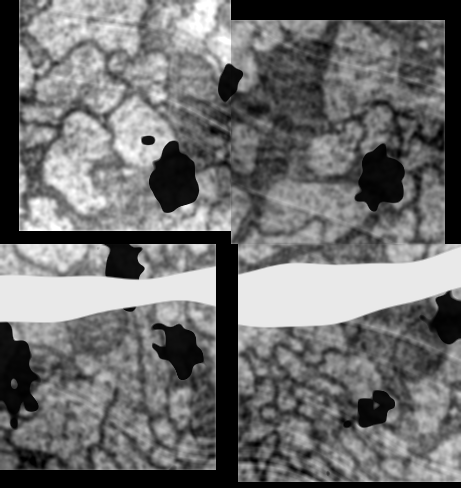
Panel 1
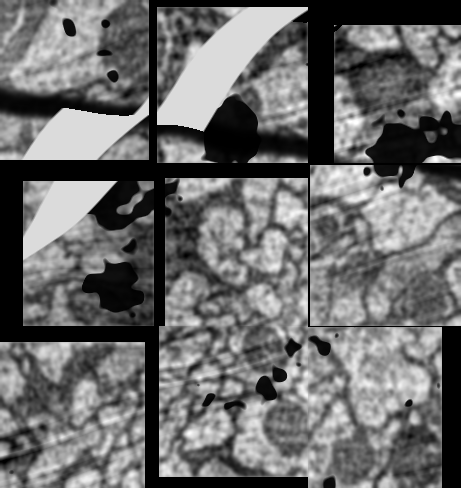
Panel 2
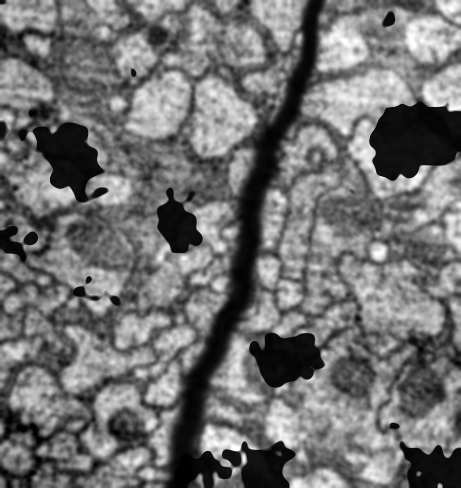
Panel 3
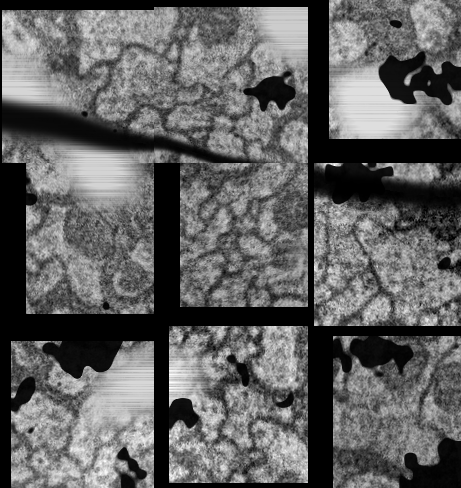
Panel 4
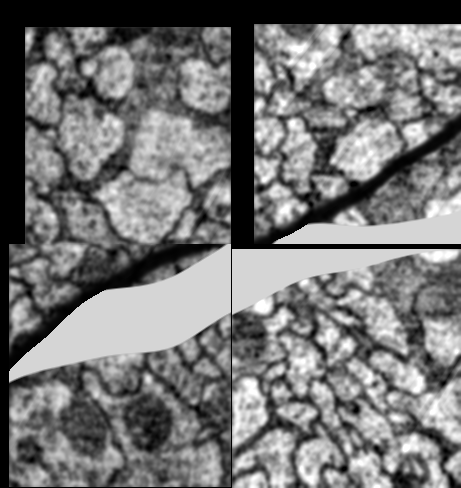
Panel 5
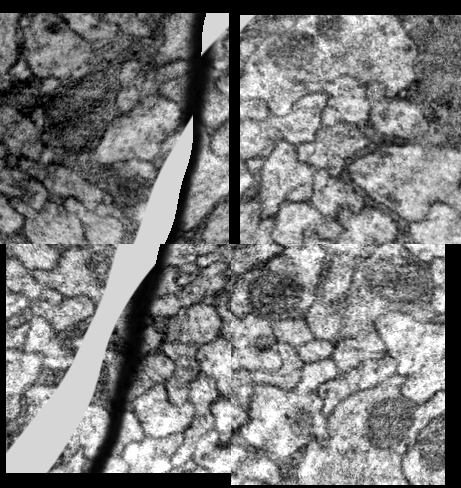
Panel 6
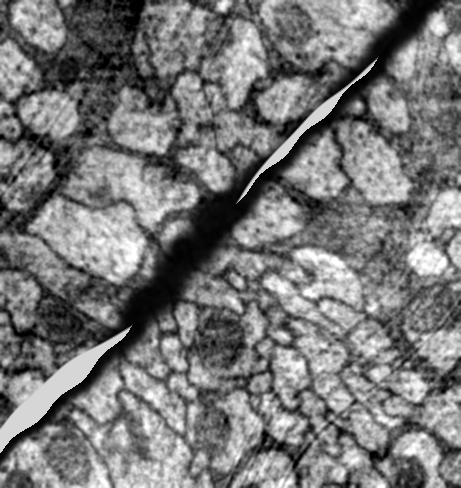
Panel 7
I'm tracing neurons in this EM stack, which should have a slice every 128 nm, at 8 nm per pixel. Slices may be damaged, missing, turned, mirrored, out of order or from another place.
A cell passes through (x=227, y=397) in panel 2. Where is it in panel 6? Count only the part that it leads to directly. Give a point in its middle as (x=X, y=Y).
(x=239, y=384)

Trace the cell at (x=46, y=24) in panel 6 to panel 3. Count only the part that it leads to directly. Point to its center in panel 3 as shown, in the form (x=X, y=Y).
(x=23, y=5)

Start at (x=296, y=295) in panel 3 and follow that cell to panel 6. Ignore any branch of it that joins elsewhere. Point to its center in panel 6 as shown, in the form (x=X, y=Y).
(x=318, y=350)

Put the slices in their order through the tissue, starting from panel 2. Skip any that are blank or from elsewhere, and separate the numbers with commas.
2, 7, 3, 5, 1, 4, 6

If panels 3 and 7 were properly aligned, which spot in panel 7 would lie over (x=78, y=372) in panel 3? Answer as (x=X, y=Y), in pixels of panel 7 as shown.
(x=456, y=421)

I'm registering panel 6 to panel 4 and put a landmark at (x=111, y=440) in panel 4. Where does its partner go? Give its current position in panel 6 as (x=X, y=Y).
(x=118, y=462)

